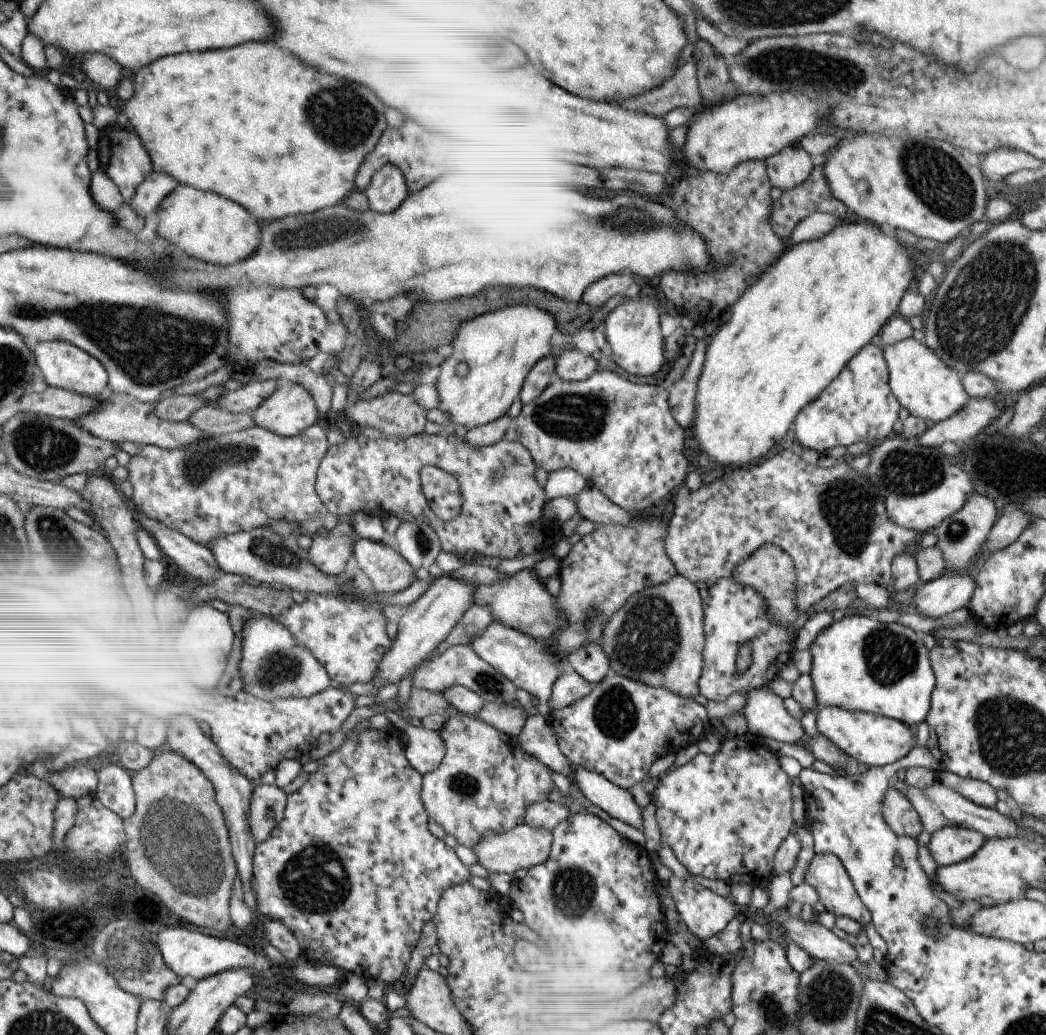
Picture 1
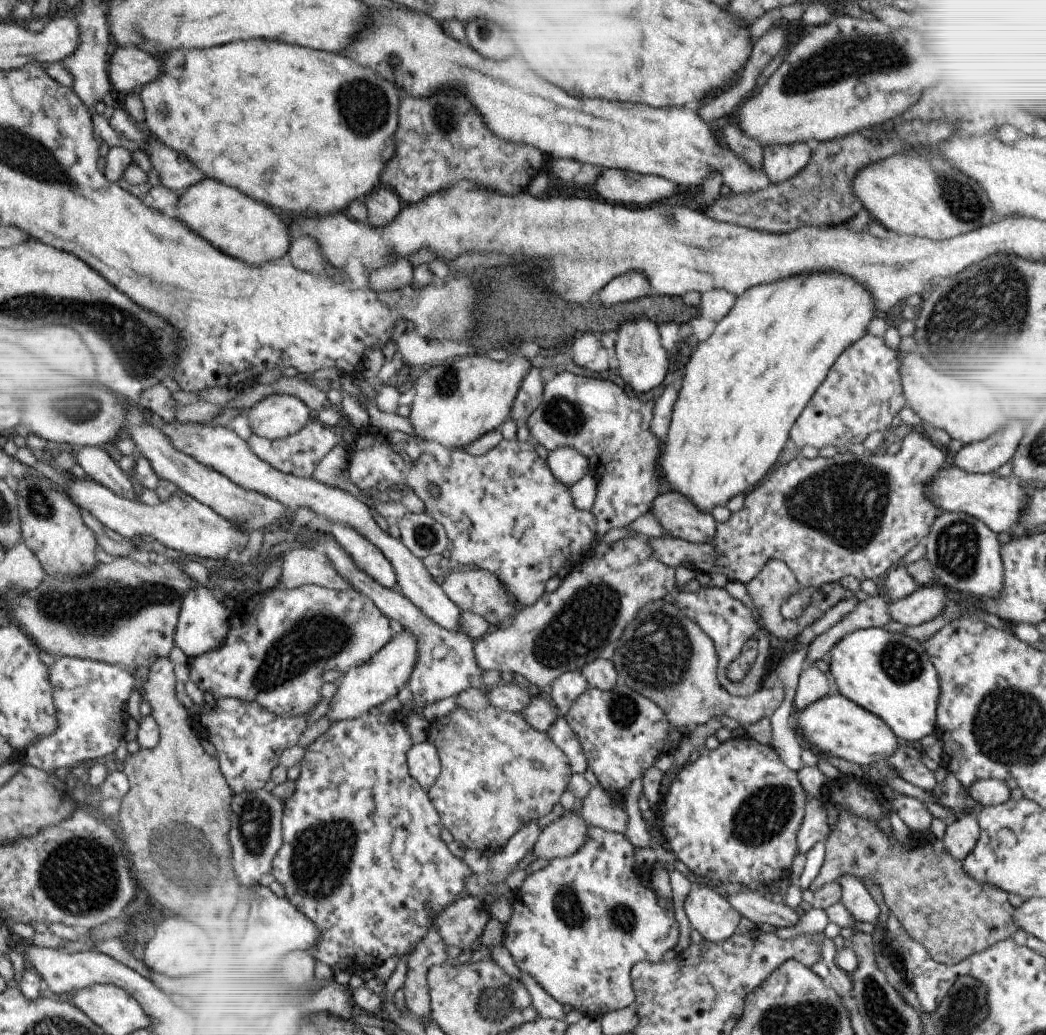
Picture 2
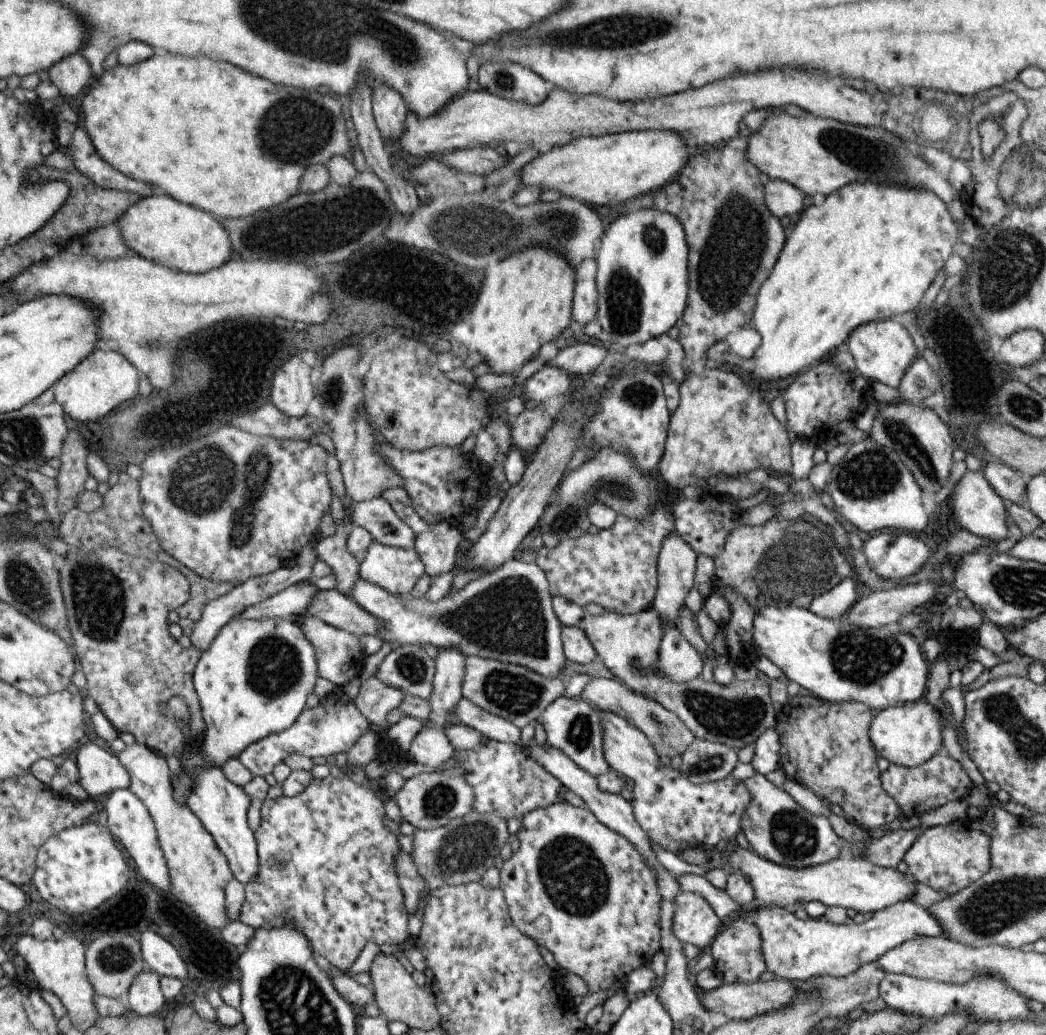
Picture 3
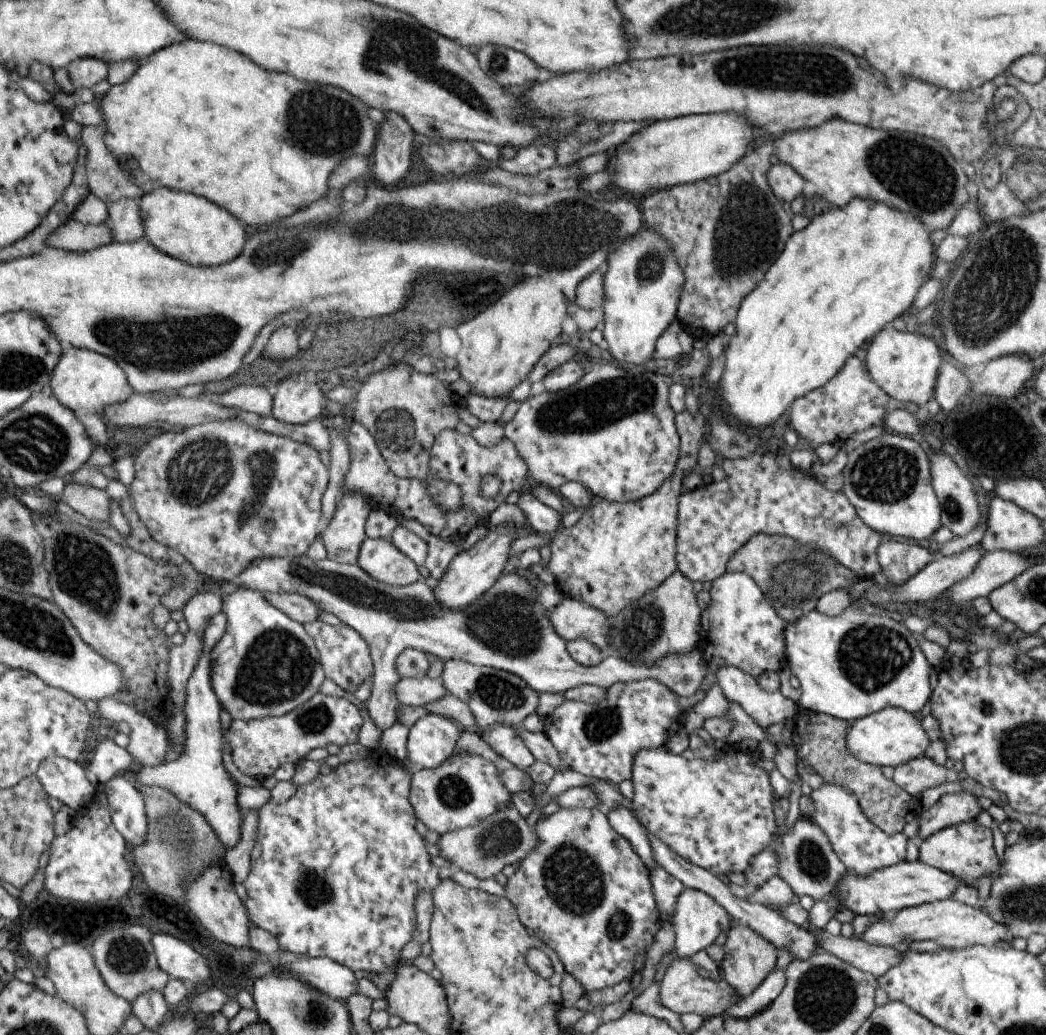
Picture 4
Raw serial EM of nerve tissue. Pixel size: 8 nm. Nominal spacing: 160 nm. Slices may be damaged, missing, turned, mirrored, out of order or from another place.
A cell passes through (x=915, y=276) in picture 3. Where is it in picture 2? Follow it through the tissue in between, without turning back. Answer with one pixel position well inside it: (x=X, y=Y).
(x=743, y=388)

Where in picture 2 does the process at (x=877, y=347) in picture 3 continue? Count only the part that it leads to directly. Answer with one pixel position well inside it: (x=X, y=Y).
(x=966, y=410)

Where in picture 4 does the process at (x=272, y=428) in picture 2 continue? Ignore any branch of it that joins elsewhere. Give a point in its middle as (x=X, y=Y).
(x=295, y=401)

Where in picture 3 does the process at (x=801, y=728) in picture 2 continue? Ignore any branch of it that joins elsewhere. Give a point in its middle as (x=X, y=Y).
(x=907, y=735)

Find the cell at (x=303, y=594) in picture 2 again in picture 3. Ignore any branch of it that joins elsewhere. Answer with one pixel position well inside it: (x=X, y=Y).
(x=338, y=657)

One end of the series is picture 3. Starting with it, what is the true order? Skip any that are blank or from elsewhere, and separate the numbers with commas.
3, 4, 1, 2

